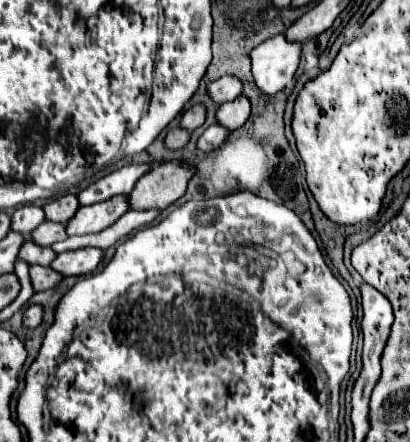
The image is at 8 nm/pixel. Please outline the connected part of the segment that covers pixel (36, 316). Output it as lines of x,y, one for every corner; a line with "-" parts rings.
29,305
23,315
23,323
27,327
37,327
41,325
41,321
43,321
43,305

